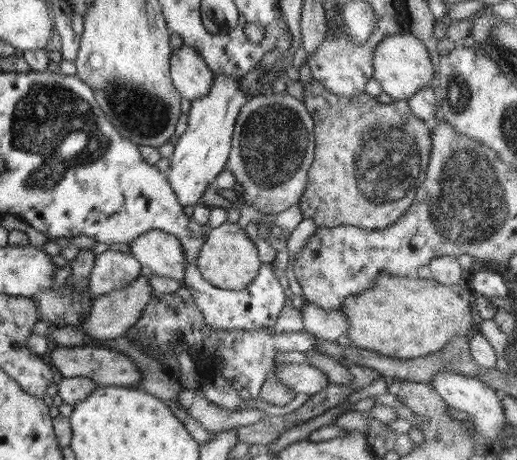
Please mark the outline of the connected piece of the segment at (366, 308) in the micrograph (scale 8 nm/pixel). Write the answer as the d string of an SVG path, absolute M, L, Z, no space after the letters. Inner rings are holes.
M379 274L373 288L345 298L339 309L347 315L349 328L347 334L351 346L375 351L379 354L393 358L417 358L443 350L451 338L455 336L468 337L478 325L478 318L473 310L473 297L475 292L469 287L467 278L461 278L457 284L445 286L437 283L435 279L419 279L410 275L405 277Z

